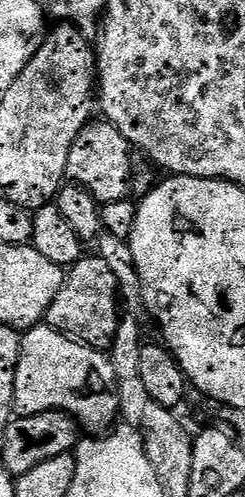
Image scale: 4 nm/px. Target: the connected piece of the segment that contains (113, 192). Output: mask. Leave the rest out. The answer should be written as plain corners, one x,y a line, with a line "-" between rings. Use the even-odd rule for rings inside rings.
105,118
92,119
81,130
81,134
77,134
73,150
69,150
67,180
85,189
101,206
109,202
121,202
133,192
133,177
136,173
131,155
131,143
123,137
121,130
114,128

